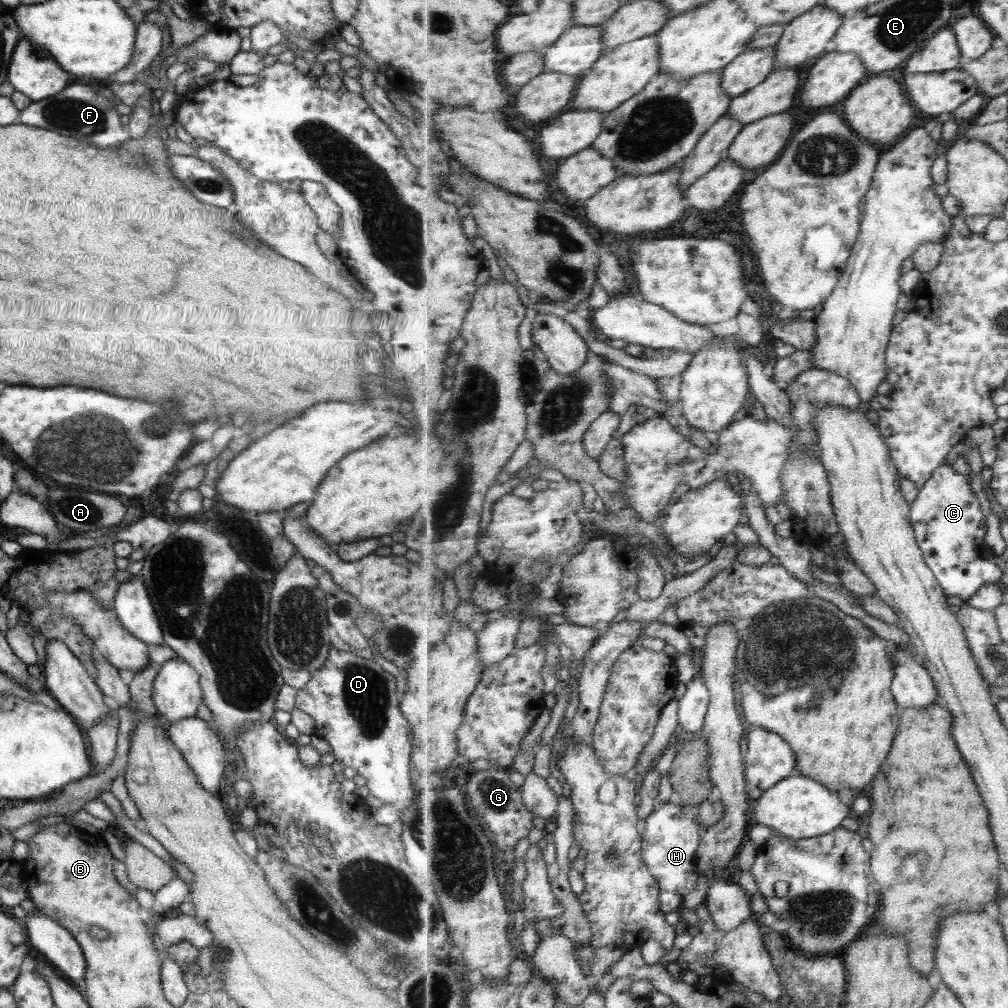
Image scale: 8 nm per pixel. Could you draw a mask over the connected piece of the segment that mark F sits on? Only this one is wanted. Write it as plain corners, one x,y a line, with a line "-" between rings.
72,83
54,96
39,101
31,101
21,111
17,122
52,130
76,140
90,142
98,148
118,146
131,139
126,119
116,111
115,104
107,97
100,95
97,88
90,86
90,84

